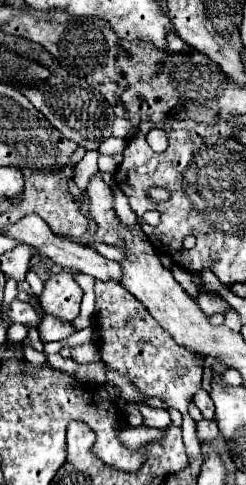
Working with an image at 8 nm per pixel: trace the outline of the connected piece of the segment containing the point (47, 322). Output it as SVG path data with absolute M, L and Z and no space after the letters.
M42 315L42 321L40 321L38 329L40 329L42 341L46 341L46 343L48 341L62 341L76 331L72 321L62 321L54 315Z

